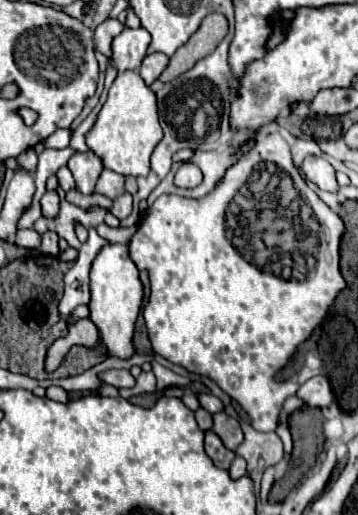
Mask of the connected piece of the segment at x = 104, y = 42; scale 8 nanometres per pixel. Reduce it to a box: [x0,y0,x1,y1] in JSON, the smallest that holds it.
[94,19,124,57]

